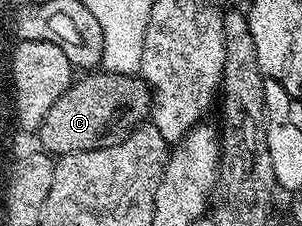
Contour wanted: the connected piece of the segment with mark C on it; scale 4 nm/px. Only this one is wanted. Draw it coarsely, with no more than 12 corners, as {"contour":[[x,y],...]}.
{"contour":[[140,76],[76,78],[39,127],[52,156],[114,147],[150,118]]}

